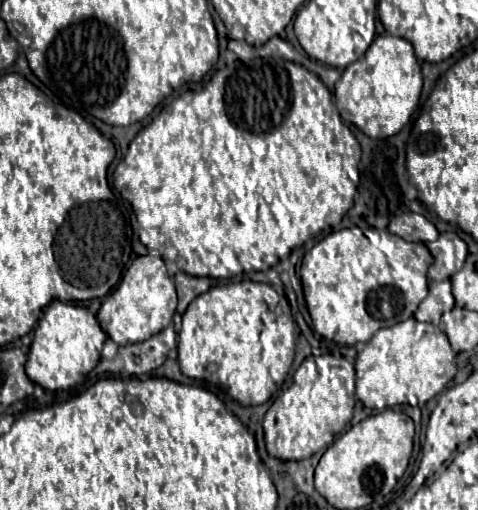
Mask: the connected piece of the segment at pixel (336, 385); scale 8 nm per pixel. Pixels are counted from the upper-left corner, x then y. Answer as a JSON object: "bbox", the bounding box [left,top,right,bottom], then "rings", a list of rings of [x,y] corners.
{"bbox":[263,353,355,461],"rings":[[[330,353],[319,356],[306,357],[302,365],[296,369],[292,377],[292,385],[282,391],[268,409],[266,417],[263,419],[264,439],[266,439],[266,449],[272,457],[282,459],[282,461],[300,461],[308,459],[320,449],[326,449],[334,437],[344,431],[344,427],[350,423],[354,415],[355,399],[355,368],[352,363],[348,363],[343,356],[334,357]]]}

